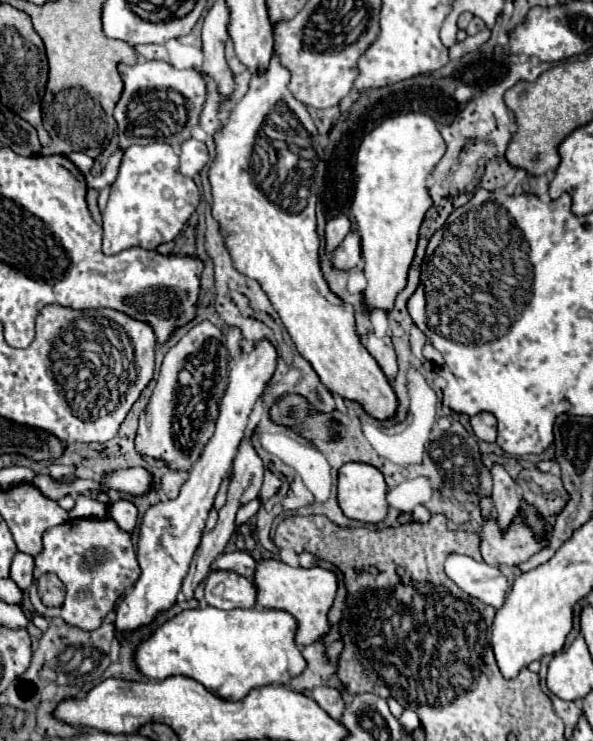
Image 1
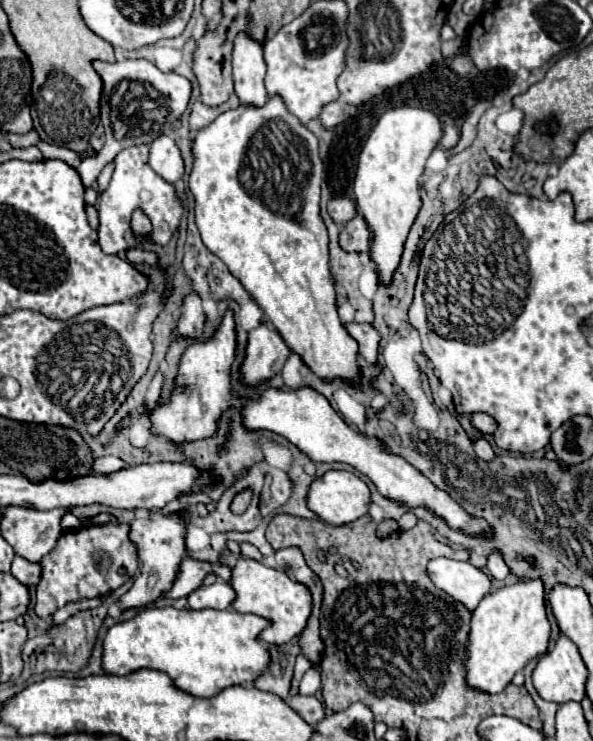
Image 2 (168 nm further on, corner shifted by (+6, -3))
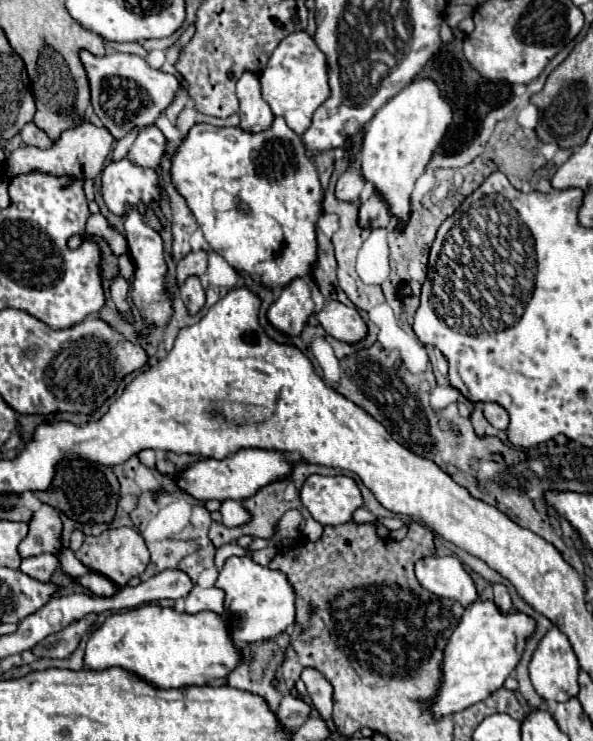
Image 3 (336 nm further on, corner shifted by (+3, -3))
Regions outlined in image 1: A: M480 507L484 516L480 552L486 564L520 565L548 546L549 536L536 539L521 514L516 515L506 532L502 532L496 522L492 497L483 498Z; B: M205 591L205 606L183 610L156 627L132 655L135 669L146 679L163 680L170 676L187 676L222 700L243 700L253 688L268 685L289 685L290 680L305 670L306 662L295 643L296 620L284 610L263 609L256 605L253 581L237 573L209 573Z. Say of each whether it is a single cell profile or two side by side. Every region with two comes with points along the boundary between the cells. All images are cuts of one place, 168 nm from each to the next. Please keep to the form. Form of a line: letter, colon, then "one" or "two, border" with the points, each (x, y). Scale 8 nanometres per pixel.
A: one
B: two, border (205, 605), (212, 605), (223, 609), (256, 606)

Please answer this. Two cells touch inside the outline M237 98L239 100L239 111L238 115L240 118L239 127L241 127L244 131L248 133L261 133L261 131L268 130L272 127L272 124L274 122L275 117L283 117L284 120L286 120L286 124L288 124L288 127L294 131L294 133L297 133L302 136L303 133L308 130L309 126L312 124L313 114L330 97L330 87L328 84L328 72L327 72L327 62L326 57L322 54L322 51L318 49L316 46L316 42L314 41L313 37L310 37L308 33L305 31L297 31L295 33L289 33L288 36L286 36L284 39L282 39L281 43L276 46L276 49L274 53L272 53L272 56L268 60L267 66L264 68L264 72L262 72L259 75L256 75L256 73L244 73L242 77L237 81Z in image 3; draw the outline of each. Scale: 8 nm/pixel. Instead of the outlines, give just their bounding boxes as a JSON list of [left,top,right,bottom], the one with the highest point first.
[[259,31,330,136],[236,73,275,133]]

